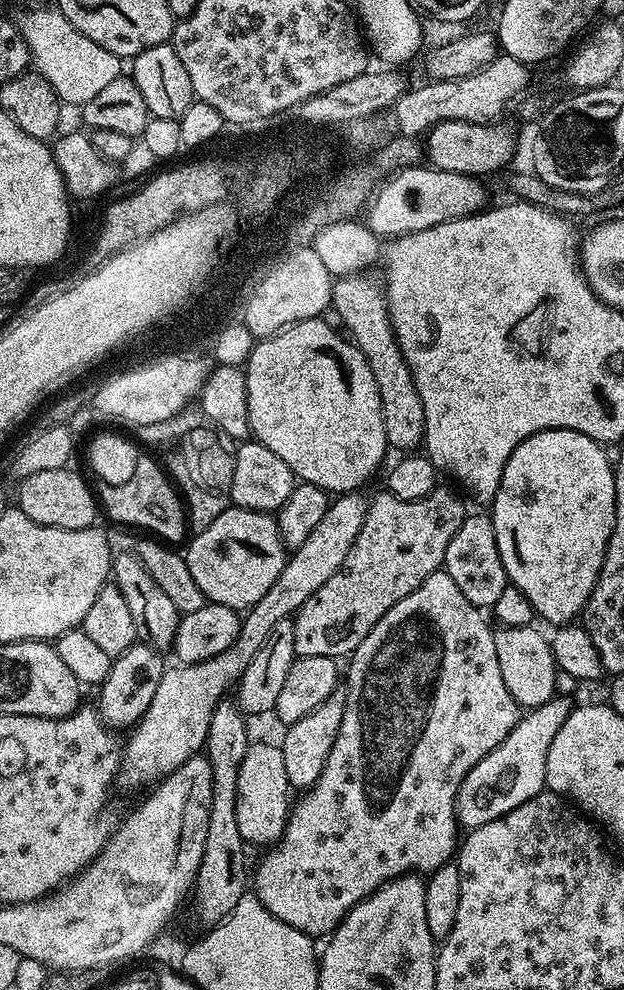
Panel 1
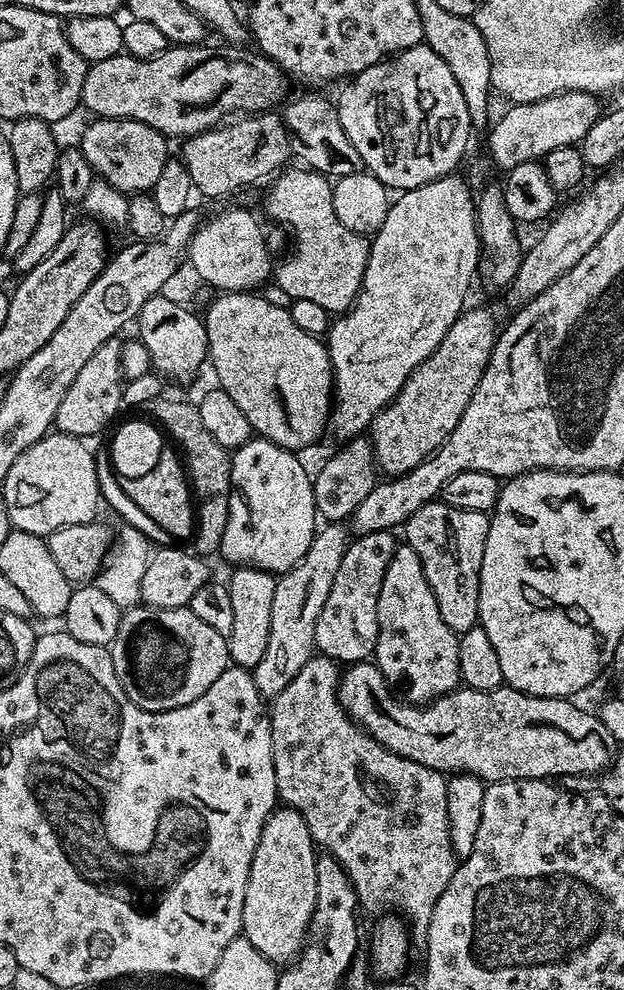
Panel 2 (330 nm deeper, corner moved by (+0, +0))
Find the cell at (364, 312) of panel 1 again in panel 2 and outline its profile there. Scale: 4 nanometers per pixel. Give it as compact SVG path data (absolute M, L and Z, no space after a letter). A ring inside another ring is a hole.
M297 167L281 171L271 181L272 189L264 200L264 208L272 222L283 226L291 239L292 236L296 239L293 244L291 241L290 251L283 257L285 260L275 265L274 283L286 290L292 301L305 299L322 306L330 314L343 314L360 293L370 240L367 235L348 230L339 222L334 212L333 185L329 178L307 167Z

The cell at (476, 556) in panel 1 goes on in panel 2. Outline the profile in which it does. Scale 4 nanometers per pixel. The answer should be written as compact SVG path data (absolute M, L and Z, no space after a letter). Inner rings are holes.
M443 502L424 504L402 525L403 539L418 554L426 582L434 590L438 610L442 610L442 622L450 630L462 633L477 627L478 594L480 593L480 571L482 554L486 550L489 513L462 510Z

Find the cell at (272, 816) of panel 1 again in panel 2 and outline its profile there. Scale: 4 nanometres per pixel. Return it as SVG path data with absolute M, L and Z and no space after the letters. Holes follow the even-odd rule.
M277 806L262 826L262 838L254 850L246 898L242 902L242 936L267 960L284 966L299 956L308 934L308 923L316 901L316 858L318 852L298 810Z

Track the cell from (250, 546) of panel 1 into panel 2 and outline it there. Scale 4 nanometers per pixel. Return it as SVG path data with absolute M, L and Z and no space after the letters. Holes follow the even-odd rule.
M259 438L247 440L241 448L231 453L230 514L226 518L226 532L222 534L219 555L225 556L232 566L260 568L264 572L283 574L304 557L306 550L310 550L310 542L315 538L318 527L312 476L296 456L299 455L293 449Z

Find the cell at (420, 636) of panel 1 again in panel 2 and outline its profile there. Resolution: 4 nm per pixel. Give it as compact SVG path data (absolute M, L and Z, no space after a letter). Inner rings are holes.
M406 542L401 543L394 558L390 558L390 566L386 566L386 578L382 578L382 590L378 594L378 642L374 653L375 664L380 667L386 682L397 696L409 704L428 704L461 687L458 670L459 645L458 633L450 630L446 622L442 622L442 610L438 610L434 590L430 590L430 582L426 582L426 574L422 570L422 562L418 562L418 554L414 554L414 550Z

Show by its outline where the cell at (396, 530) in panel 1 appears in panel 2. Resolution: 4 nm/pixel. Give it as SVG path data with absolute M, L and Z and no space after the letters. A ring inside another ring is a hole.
M391 531L371 532L356 536L349 543L338 566L338 574L334 574L334 586L330 586L326 606L322 606L322 614L318 614L318 626L314 626L315 651L319 655L347 666L367 661L375 653L378 642L378 594L382 590L382 578L386 578L386 566L390 566L390 558L394 558L398 547L398 540L392 536L395 535Z

